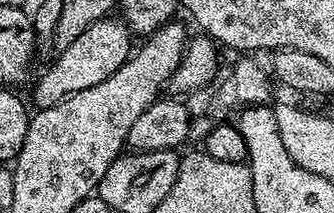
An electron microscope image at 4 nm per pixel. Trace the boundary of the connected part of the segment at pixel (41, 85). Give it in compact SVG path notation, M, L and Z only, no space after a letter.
M117 19L98 20L88 26L88 30L84 30L84 34L80 34L80 38L76 38L76 42L64 50L64 54L49 61L50 69L39 78L34 88L35 105L38 108L51 108L80 90L88 90L88 86L100 86L100 82L116 74L116 70L120 70L120 66L124 66L124 62L130 59L130 40L130 29Z

